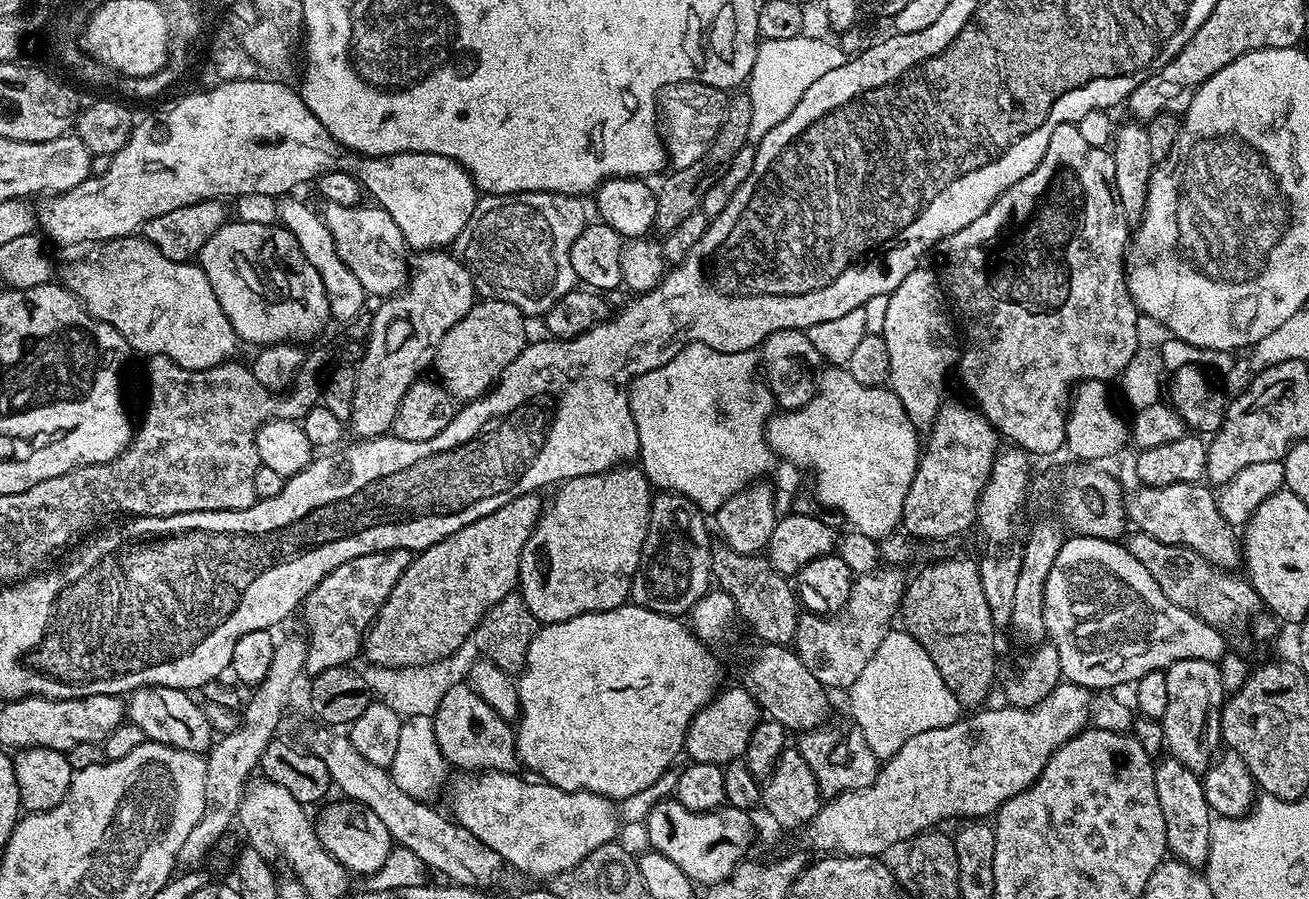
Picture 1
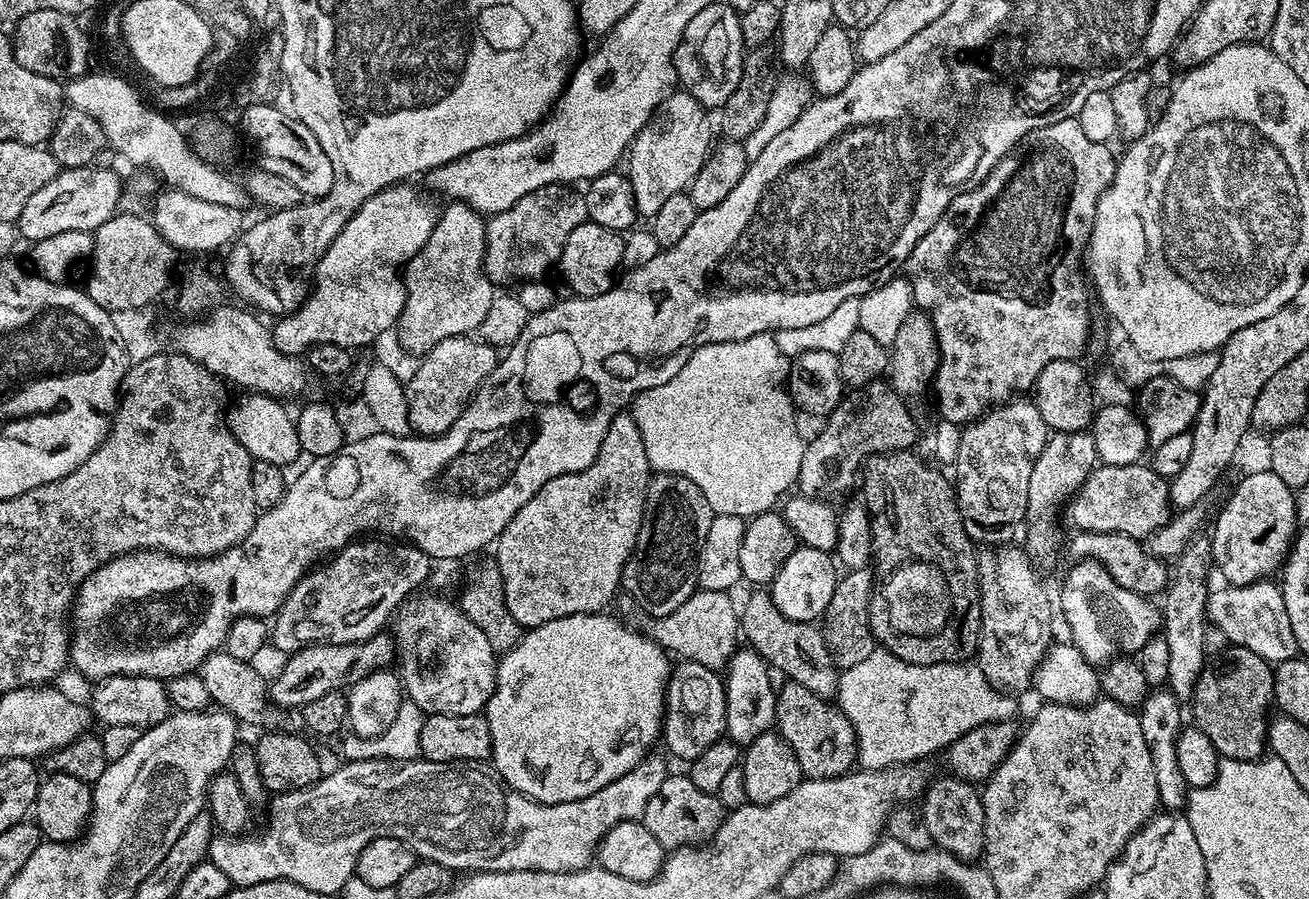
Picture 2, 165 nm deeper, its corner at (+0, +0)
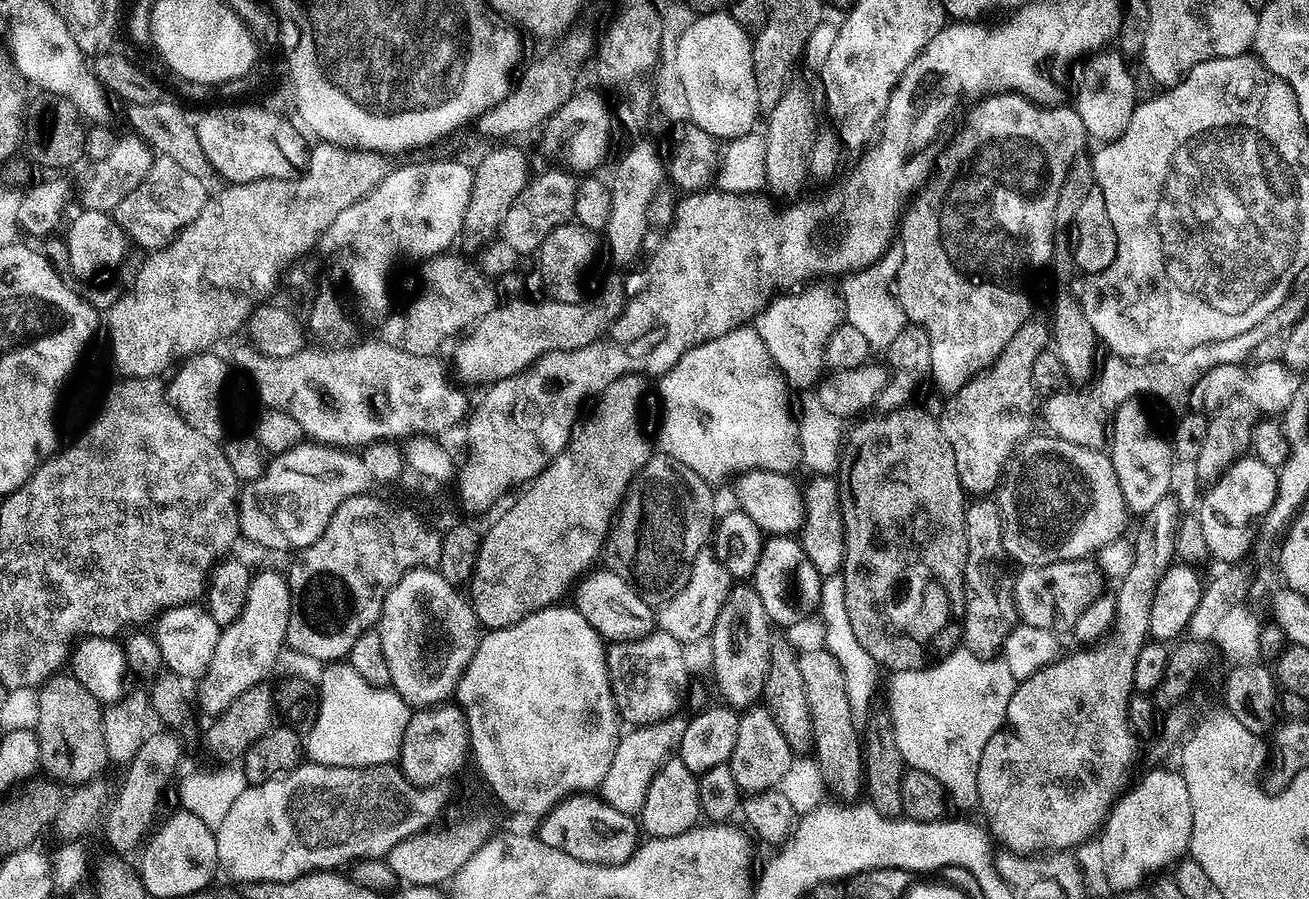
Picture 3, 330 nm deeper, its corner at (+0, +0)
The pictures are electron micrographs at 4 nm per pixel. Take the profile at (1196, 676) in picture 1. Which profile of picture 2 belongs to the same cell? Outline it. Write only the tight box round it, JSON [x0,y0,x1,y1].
[1162,534,1213,702]

